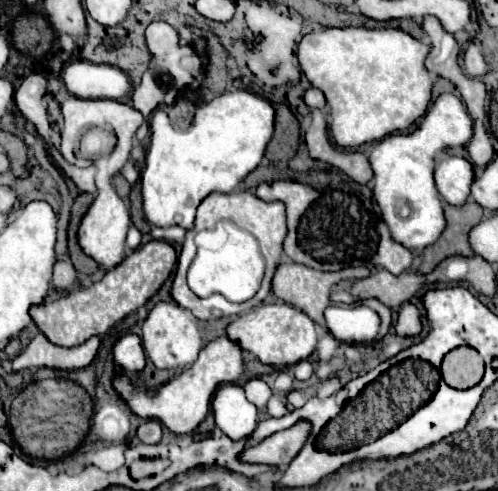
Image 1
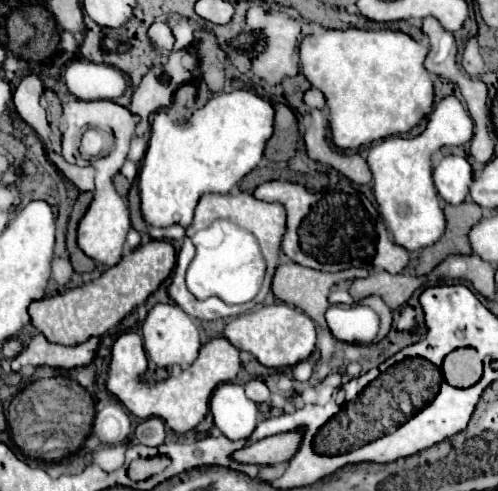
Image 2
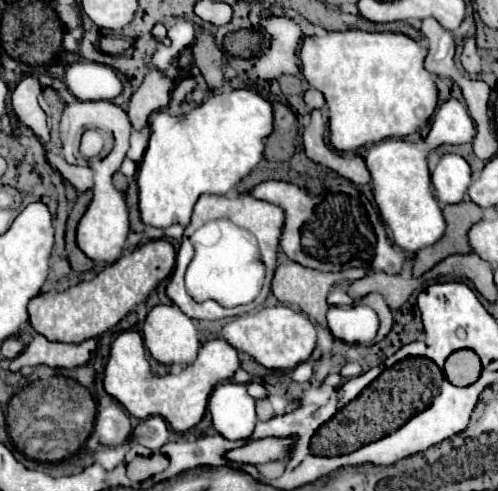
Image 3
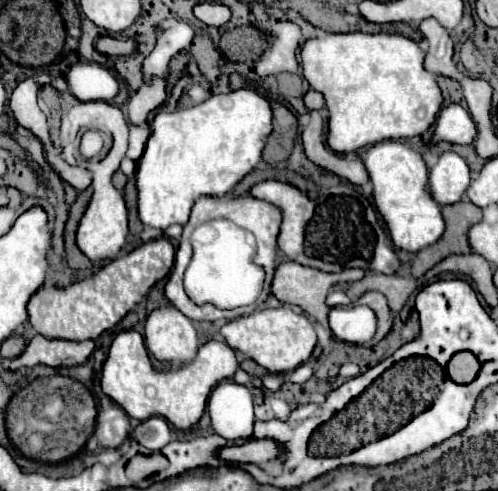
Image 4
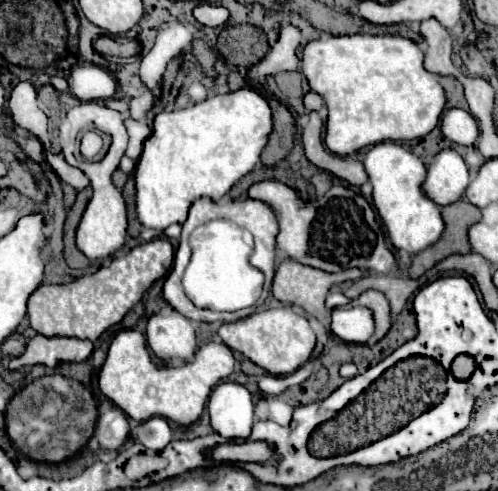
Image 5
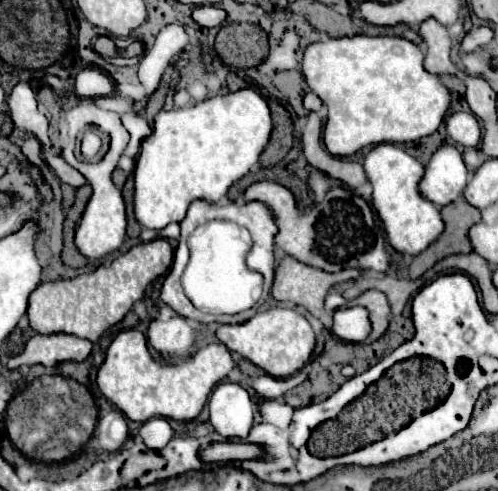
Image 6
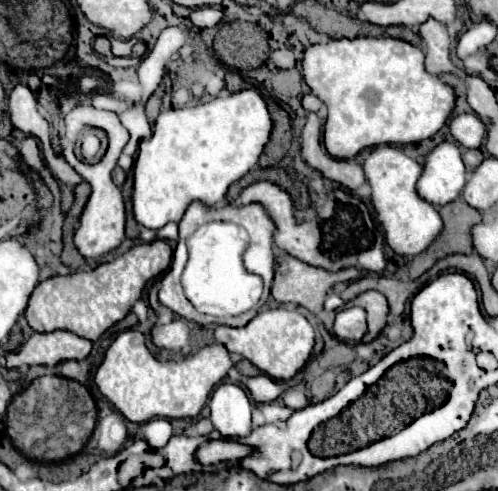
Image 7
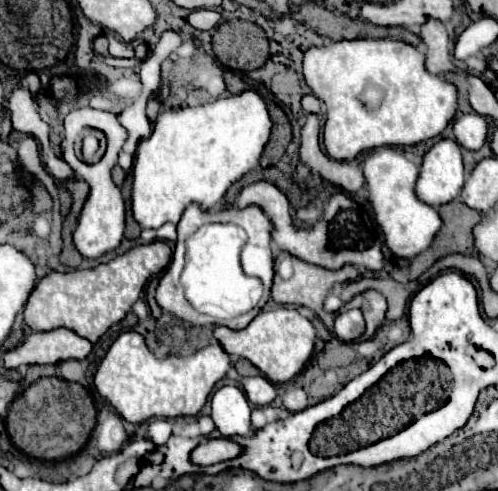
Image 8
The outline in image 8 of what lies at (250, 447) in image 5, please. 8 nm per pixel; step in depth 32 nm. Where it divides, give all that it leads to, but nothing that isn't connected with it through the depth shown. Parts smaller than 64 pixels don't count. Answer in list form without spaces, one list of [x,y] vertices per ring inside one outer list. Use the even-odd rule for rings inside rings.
[[[206,438],[202,440],[194,452],[192,452],[192,462],[200,464],[200,466],[210,466],[210,464],[218,464],[224,460],[234,460],[244,452],[244,448],[240,444],[236,444],[234,440],[228,438]]]

